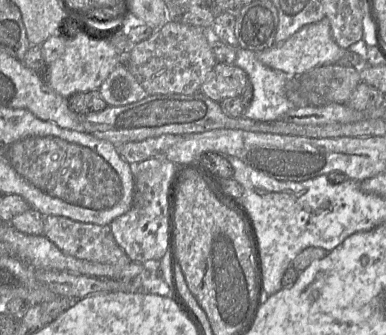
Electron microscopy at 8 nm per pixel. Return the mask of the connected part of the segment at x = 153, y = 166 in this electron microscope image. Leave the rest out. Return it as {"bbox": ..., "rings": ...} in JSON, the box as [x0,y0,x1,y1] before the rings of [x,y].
{"bbox":[109,156,183,262],"rings":[[[155,156],[131,165],[135,183],[132,206],[109,225],[117,244],[131,261],[158,262],[167,251],[170,253],[171,194],[183,167],[164,156]]]}

